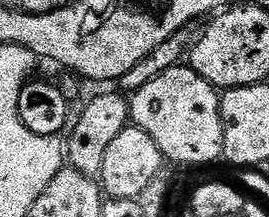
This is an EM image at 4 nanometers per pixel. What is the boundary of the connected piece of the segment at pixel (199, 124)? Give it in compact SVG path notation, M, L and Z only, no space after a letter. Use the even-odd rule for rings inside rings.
M188 66L164 70L128 97L130 121L139 130L155 138L162 157L177 164L213 164L222 159L223 122L221 96L218 89L207 83Z

